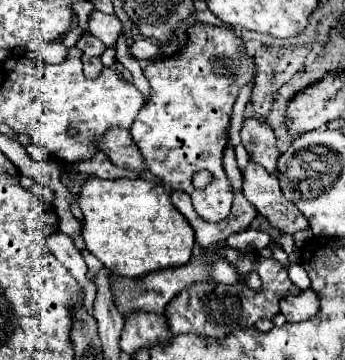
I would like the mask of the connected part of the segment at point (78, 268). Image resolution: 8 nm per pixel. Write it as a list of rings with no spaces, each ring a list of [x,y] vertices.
[[[54,232],[50,238],[48,238],[48,248],[52,250],[52,254],[56,256],[56,260],[66,266],[70,270],[70,274],[78,280],[78,284],[84,288],[84,294],[86,294],[86,302],[92,302],[94,296],[96,296],[96,286],[86,278],[86,262],[80,254],[80,250],[72,244],[72,240],[62,234],[62,232]]]

